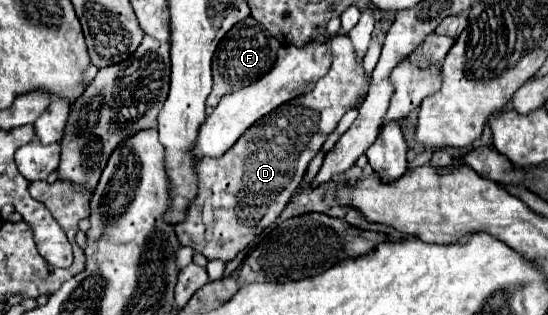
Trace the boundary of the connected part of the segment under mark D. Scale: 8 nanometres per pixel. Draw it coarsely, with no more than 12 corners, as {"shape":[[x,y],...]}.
{"shape":[[350,38],[312,92],[196,164],[182,246],[230,262],[282,214],[370,78]]}

